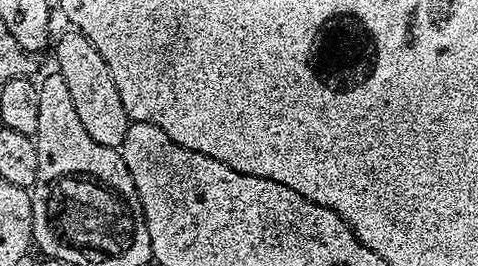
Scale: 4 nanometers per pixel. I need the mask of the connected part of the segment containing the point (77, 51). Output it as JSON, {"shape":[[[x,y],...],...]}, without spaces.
{"shape":[[[66,29],[61,39],[56,39],[57,66],[56,73],[63,76],[67,89],[71,92],[71,100],[75,104],[75,116],[79,116],[83,129],[90,134],[91,140],[98,144],[120,148],[123,136],[127,136],[127,128],[131,121],[127,108],[123,108],[123,99],[119,97],[119,88],[115,88],[115,76],[111,76],[111,68],[107,68],[107,60],[99,56],[99,48],[87,40],[78,30]]]}

